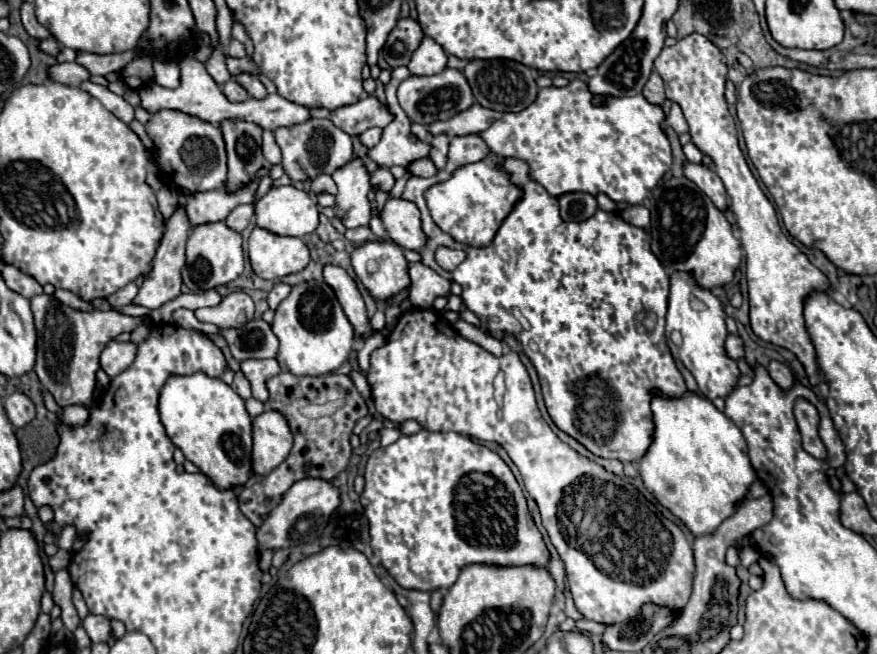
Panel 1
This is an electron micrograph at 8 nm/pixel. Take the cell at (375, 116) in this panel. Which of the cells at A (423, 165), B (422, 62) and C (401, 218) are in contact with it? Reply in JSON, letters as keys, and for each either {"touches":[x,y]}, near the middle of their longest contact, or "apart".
{"A":"apart","B":"apart","C":"apart"}

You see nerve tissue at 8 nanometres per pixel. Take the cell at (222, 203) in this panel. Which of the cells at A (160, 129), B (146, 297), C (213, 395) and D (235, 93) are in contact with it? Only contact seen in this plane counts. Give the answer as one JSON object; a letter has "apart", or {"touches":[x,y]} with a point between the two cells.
{"A":{"touches":[207,190]},"B":{"touches":[184,212]},"C":"apart","D":"apart"}

